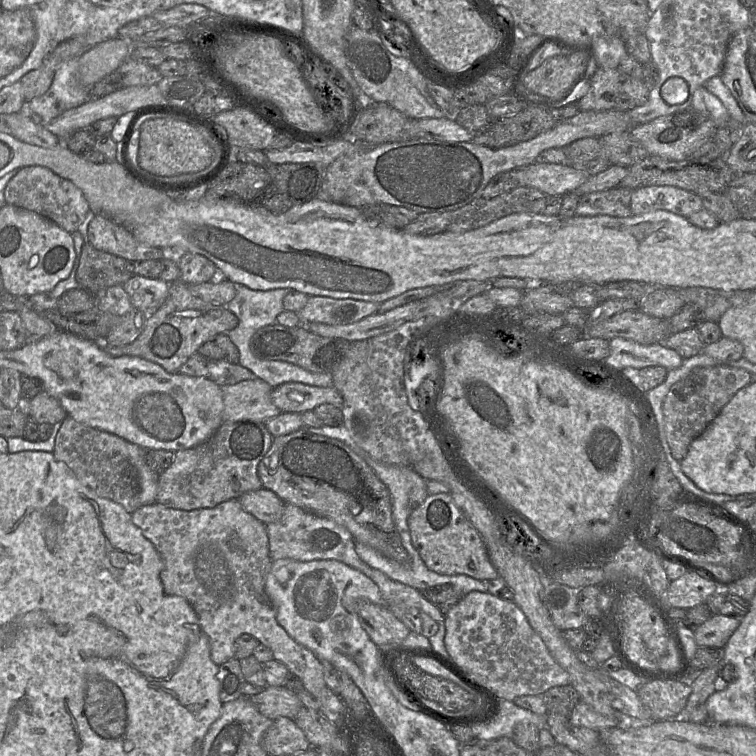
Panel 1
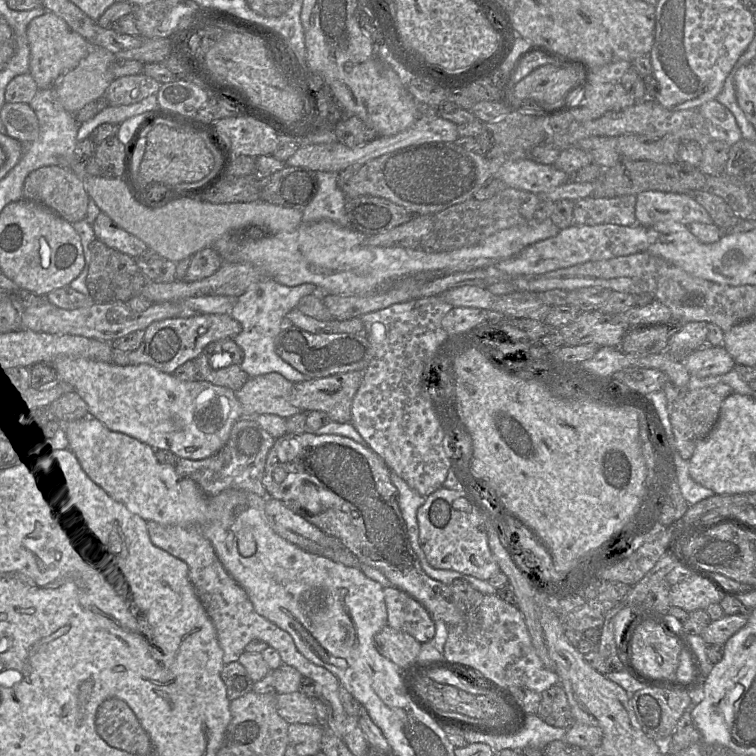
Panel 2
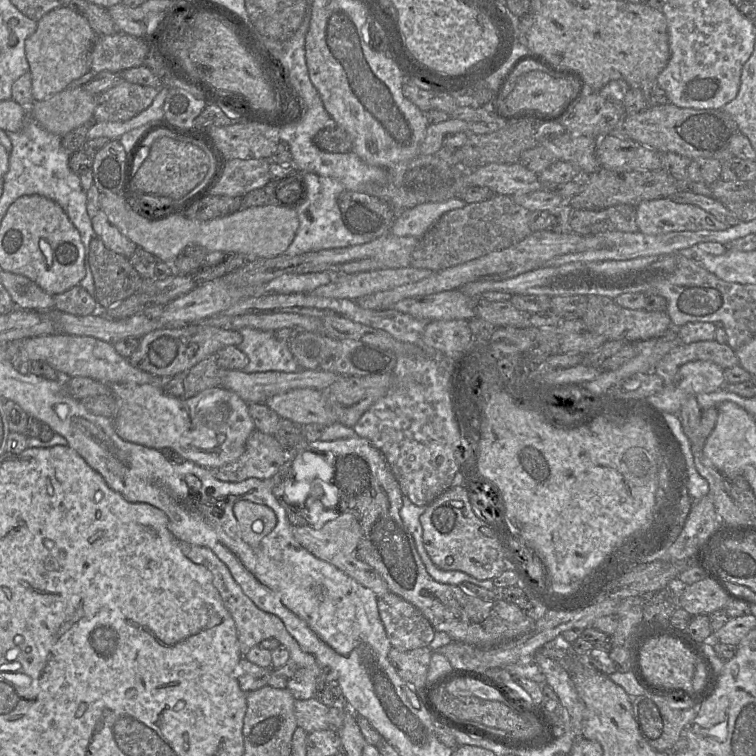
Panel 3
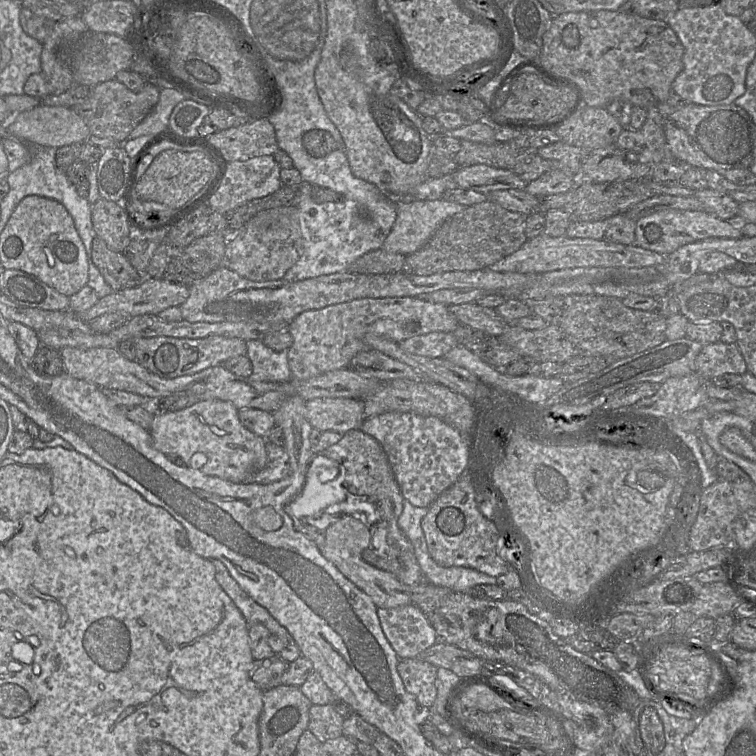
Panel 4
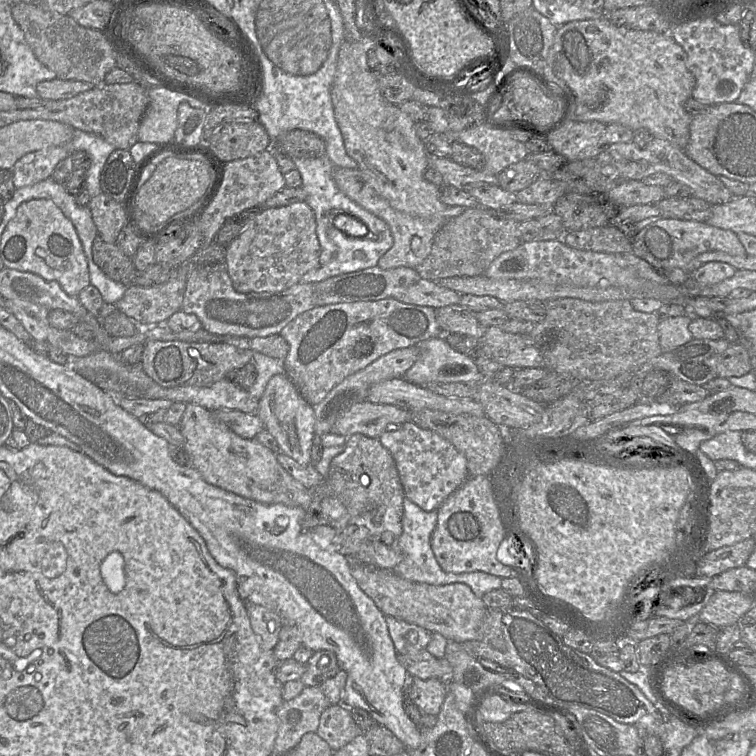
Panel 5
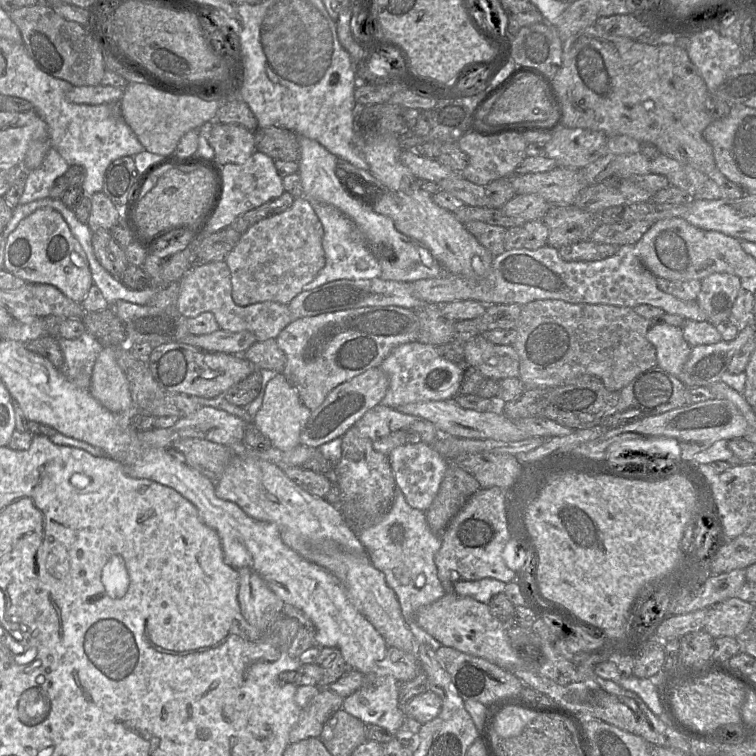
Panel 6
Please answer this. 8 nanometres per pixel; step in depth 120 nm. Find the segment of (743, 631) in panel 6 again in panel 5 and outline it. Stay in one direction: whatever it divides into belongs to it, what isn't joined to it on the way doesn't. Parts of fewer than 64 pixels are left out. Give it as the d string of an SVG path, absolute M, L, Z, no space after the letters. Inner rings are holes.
M717 590L698 614L698 621L716 628L737 624L754 603L749 594Z

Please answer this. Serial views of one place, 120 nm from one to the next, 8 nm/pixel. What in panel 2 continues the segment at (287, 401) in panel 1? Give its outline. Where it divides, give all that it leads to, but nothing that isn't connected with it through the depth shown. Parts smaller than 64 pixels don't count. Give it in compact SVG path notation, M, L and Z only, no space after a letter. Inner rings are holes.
M363 371L294 383L290 402L302 412L325 412L336 423L349 423L352 403L362 382Z

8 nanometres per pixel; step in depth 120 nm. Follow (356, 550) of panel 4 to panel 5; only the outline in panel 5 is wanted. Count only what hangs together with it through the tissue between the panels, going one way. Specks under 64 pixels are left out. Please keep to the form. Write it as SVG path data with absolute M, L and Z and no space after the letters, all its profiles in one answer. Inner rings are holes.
M351 562L351 574L363 592L373 600L385 616L394 616L416 624L458 643L480 637L480 627L486 616L487 606L466 584L431 585L413 582L400 577L392 570L355 562Z

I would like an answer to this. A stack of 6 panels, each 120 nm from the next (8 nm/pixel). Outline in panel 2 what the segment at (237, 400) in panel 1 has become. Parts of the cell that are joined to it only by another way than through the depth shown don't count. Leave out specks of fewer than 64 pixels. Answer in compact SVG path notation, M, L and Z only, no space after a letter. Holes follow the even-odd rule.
M278 373L249 378L235 392L241 404L243 417L275 414L285 419L302 411L290 402L294 383Z

